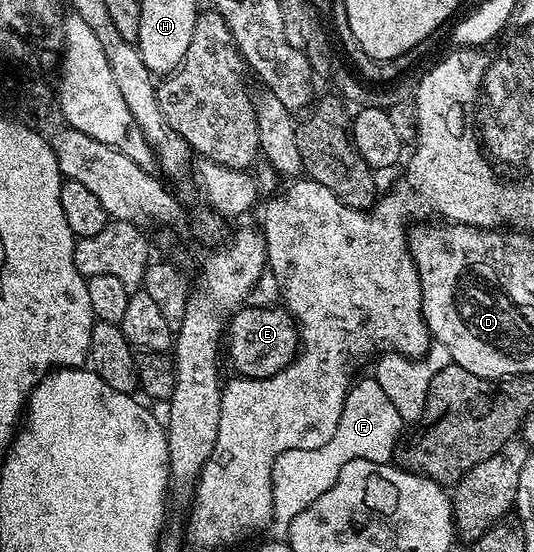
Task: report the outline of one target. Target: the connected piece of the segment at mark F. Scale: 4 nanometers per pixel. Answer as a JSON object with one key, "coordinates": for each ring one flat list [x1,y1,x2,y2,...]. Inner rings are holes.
{"coordinates":[[366,376,360,382,358,379,347,392,337,432,333,432,333,440,329,440,329,444,315,444,306,450,287,450,283,457,275,459,274,529,286,532,293,524,297,512,313,504,317,496,325,496,325,492,333,488,337,476,341,476,341,468,349,460,377,456,378,461,390,463,396,457,397,447,404,433,403,428,405,421,375,379,371,376]]}

